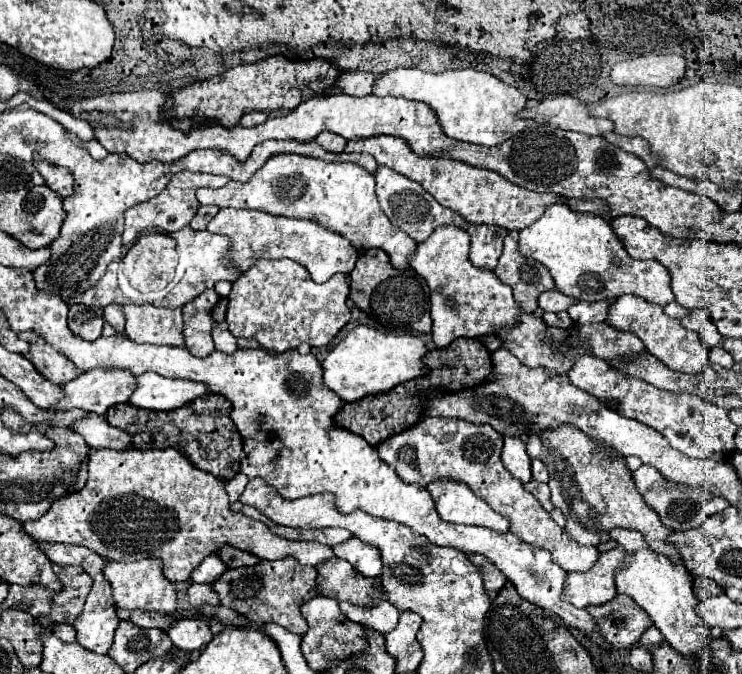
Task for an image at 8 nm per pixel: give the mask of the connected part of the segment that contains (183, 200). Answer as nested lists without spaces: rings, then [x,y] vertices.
[[[178,172],[178,174],[174,174],[174,178],[168,182],[168,186],[158,196],[126,210],[126,226],[124,226],[124,236],[122,236],[124,244],[130,246],[134,242],[134,238],[146,228],[160,228],[160,230],[172,234],[176,230],[188,226],[190,220],[194,218],[198,206],[200,206],[196,200],[196,188],[200,188],[200,186],[222,188],[228,182],[230,182],[228,176],[216,176],[216,174],[200,174],[200,172]]]

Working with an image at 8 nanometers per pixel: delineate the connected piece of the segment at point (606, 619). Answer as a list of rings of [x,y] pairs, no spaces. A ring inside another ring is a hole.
[[[616,596],[614,600],[588,606],[588,614],[594,618],[598,632],[614,648],[632,648],[638,644],[640,636],[648,630],[650,618],[636,606],[630,596]]]

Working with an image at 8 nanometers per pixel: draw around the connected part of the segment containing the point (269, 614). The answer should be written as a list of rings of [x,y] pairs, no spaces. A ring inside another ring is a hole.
[[[296,558],[284,560],[262,560],[258,566],[250,568],[228,568],[210,588],[218,594],[220,604],[232,608],[240,616],[248,618],[256,626],[264,626],[266,622],[274,622],[298,636],[304,636],[308,630],[306,620],[300,614],[300,606],[318,596],[316,594],[316,568],[302,566]]]

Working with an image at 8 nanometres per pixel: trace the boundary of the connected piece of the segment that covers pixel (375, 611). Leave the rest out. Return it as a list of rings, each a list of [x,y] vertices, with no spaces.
[[[382,592],[380,604],[374,608],[360,608],[360,606],[350,604],[350,602],[342,602],[340,608],[342,608],[344,616],[350,618],[352,622],[368,626],[380,634],[388,634],[398,624],[398,610],[394,610],[394,606],[388,602],[384,592]]]

